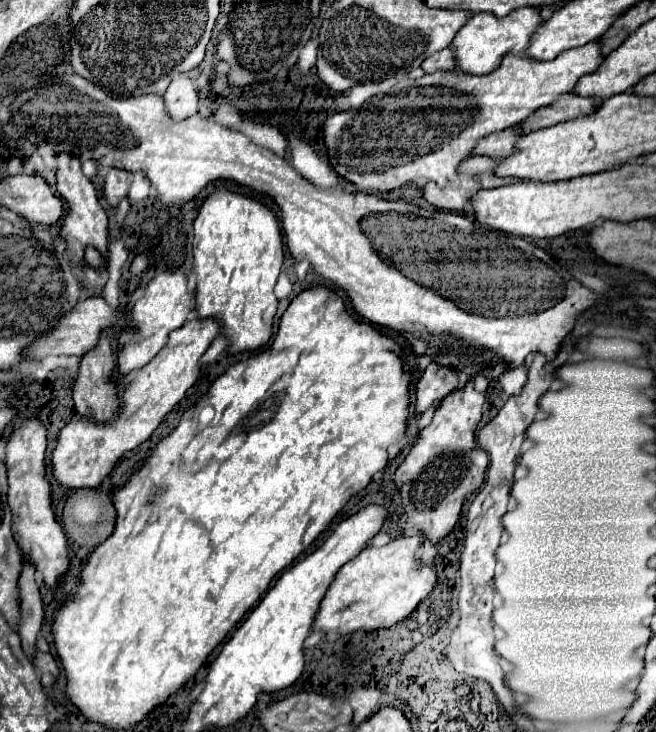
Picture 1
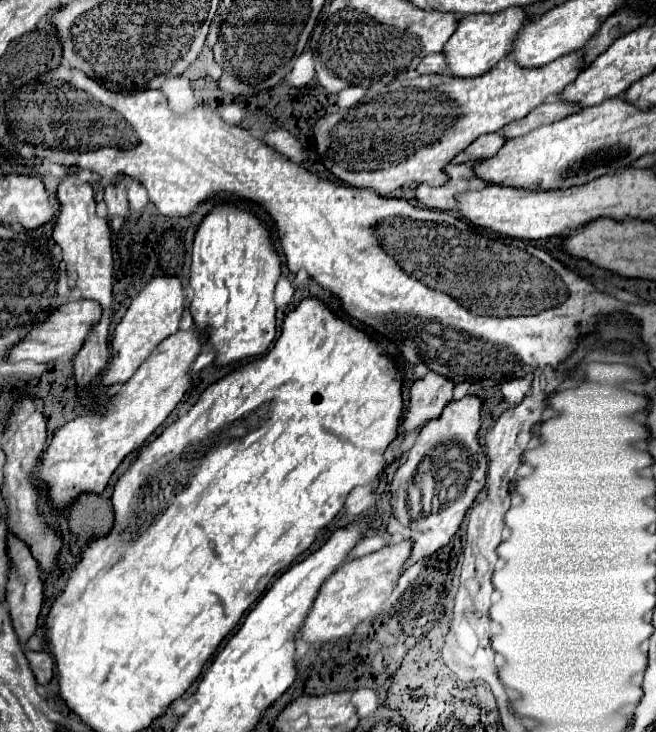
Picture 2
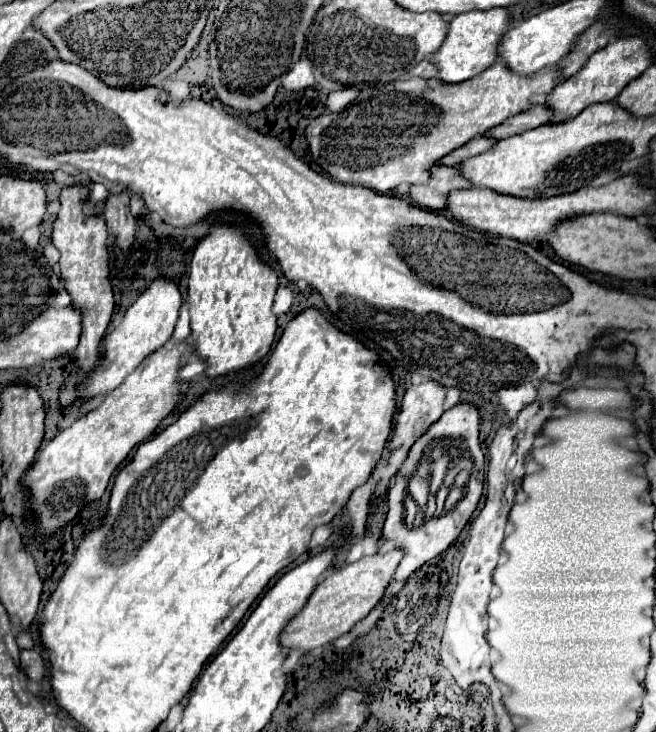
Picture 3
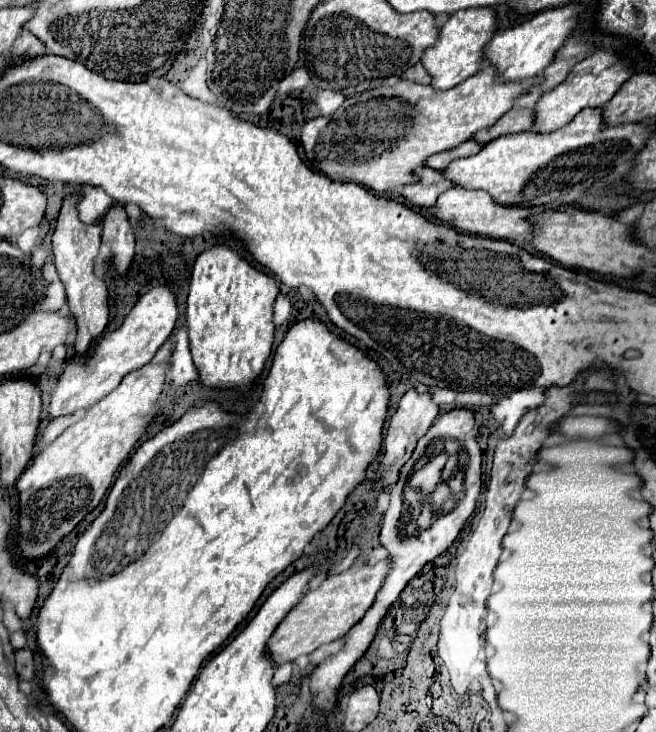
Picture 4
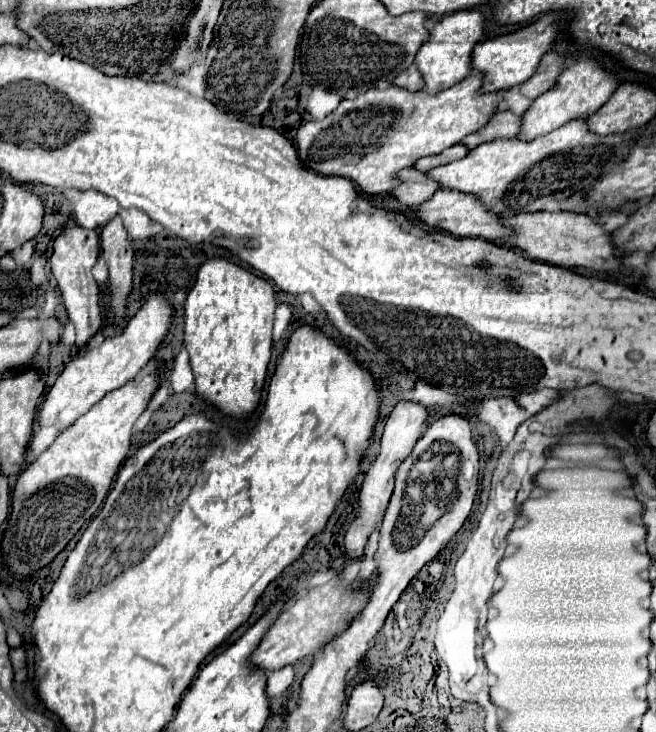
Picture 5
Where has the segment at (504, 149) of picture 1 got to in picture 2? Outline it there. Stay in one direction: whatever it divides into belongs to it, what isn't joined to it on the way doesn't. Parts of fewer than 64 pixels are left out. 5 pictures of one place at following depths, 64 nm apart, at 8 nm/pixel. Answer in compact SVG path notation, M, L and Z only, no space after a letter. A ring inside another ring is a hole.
M484 134L476 138L464 152L460 152L460 156L454 156L452 162L462 164L462 162L476 162L476 160L494 156L502 144L504 144L504 138L500 134Z

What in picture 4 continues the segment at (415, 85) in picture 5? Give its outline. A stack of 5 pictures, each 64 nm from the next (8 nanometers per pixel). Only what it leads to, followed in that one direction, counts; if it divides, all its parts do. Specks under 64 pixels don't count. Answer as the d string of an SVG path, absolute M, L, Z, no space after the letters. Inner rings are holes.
M416 64L416 66L408 68L408 70L402 74L402 80L410 80L410 82L418 82L418 84L430 84L430 76L428 76L428 72L424 70L422 64Z

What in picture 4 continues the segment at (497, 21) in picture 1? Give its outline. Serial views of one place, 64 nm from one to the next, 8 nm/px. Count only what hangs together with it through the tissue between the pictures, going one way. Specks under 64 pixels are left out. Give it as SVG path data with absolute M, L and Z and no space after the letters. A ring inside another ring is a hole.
M468 8L452 14L446 24L440 26L438 40L424 50L422 66L430 74L430 86L436 90L448 90L468 76L474 76L482 68L482 50L496 32L496 16L490 8Z

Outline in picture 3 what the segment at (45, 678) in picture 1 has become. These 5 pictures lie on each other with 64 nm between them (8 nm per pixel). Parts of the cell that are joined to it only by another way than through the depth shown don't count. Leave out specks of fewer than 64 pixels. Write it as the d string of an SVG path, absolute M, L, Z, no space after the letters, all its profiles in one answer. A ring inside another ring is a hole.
M22 650L20 652L20 668L24 668L26 676L34 682L40 682L44 676L44 662L36 650Z

